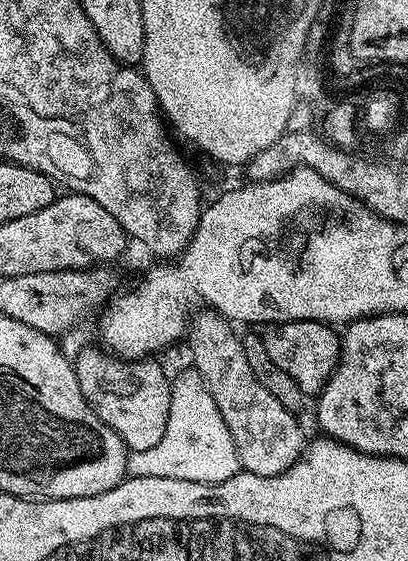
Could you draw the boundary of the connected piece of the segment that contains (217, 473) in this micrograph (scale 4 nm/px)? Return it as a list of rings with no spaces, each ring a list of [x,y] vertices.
[[[187,369],[178,376],[173,376],[170,385],[170,404],[168,405],[168,425],[164,429],[164,437],[160,437],[157,445],[152,449],[131,451],[126,456],[126,473],[131,479],[136,477],[168,477],[180,481],[196,481],[197,483],[223,483],[239,474],[240,464],[238,450],[232,437],[226,434],[224,417],[216,409],[216,401],[208,393],[204,381],[197,371]]]

